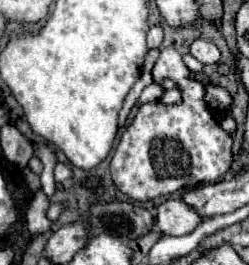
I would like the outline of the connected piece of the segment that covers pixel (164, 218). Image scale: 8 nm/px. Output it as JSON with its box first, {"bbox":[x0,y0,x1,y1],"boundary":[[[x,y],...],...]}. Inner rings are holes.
{"bbox":[154,200,202,236],"boundary":[[[166,200],[164,204],[156,206],[154,226],[164,236],[184,236],[192,232],[200,222],[202,218],[182,200]]]}

